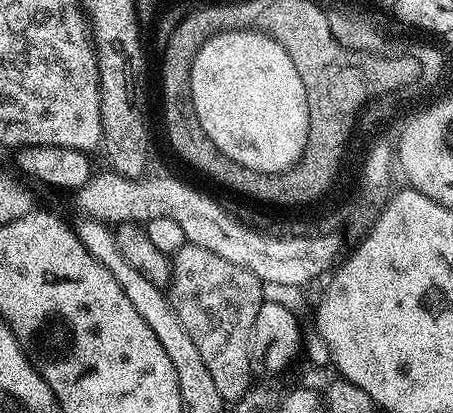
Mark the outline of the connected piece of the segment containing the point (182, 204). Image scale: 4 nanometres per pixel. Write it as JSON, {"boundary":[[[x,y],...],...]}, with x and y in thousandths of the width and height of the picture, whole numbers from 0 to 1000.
{"boundary":[[[238,412],[208,424],[192,443],[190,453],[174,460],[170,482],[185,504],[190,521],[203,533],[225,533],[245,547],[285,542],[291,538],[322,538],[338,528],[382,528],[382,538],[400,545],[400,557],[408,557],[408,576],[417,591],[433,591],[486,625],[497,625],[497,634],[514,634],[514,644],[532,644],[550,654],[567,676],[583,688],[609,685],[623,692],[678,692],[684,678],[695,678],[742,646],[740,625],[748,610],[748,571],[726,574],[689,567],[645,567],[647,571],[578,571],[563,552],[552,552],[545,542],[534,542],[528,533],[517,533],[479,487],[466,475],[455,475],[448,465],[437,465],[422,446],[411,446],[404,436],[393,436],[386,426],[342,426],[336,436],[309,431],[287,436],[274,426],[263,426],[252,412]]]}

